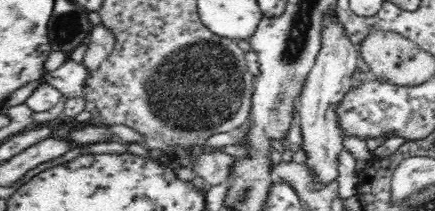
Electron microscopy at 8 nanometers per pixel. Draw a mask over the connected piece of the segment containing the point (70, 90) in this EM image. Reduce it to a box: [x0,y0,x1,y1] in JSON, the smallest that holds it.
[42,58,92,100]

